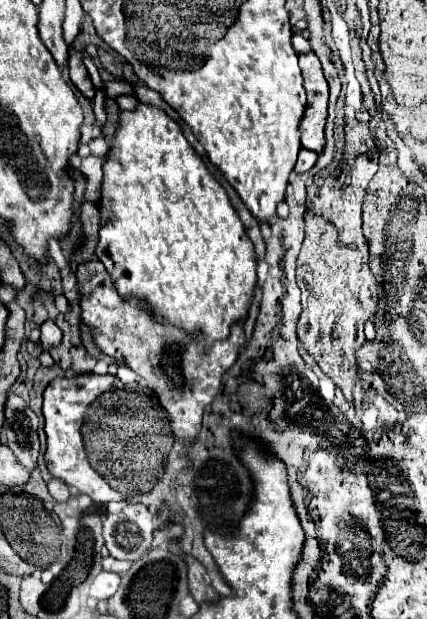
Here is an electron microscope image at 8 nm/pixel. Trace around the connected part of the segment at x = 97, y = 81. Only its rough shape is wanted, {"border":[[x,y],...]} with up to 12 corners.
{"border":[[83,52],[83,62],[93,85],[103,88],[99,70],[92,58]]}

